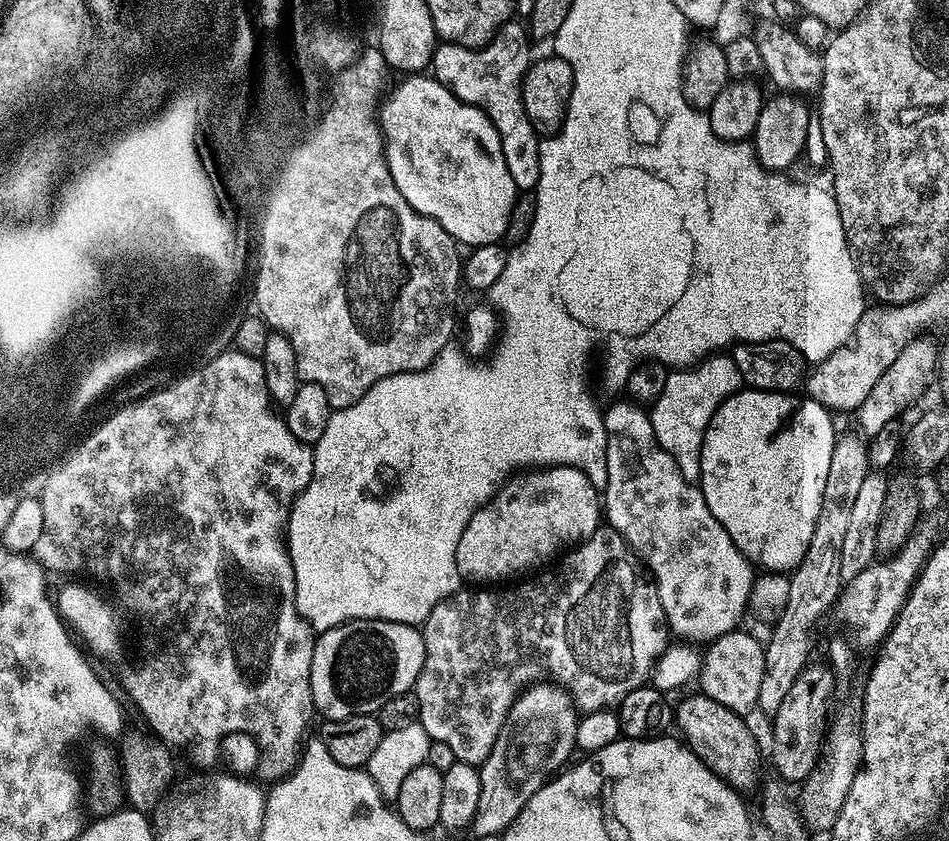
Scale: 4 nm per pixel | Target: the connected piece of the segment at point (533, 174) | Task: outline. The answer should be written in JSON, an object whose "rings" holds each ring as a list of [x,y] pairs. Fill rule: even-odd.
{"rings":[[[513,18],[496,31],[496,36],[482,48],[467,48],[457,44],[440,42],[432,53],[430,72],[434,79],[447,88],[464,104],[472,104],[481,108],[494,122],[500,135],[502,154],[506,158],[506,166],[510,170],[510,178],[514,178],[517,189],[528,194],[533,191],[540,177],[538,154],[541,137],[536,136],[537,125],[527,116],[523,108],[521,86],[529,65],[534,60],[528,53],[529,37],[526,28],[519,19]]]}

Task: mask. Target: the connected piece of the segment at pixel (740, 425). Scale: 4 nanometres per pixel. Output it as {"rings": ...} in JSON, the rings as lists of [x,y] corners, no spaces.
{"rings":[[[745,387],[734,393],[710,418],[710,426],[706,426],[706,434],[702,438],[700,447],[700,479],[698,487],[706,498],[706,506],[710,506],[710,514],[722,522],[726,534],[738,546],[738,550],[746,557],[749,564],[769,573],[791,573],[802,562],[806,550],[810,546],[810,537],[814,535],[814,526],[818,522],[818,510],[822,510],[822,490],[826,490],[826,474],[830,474],[830,458],[834,454],[834,446],[838,439],[836,428],[832,425],[833,413],[817,400],[803,398],[795,400],[795,395],[786,392],[763,392],[757,388]]]}

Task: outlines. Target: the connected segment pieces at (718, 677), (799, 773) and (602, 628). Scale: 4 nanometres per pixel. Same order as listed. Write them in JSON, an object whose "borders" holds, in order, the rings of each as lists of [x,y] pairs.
{"borders":[[[[730,631],[709,645],[710,650],[703,657],[698,685],[703,695],[714,698],[714,702],[726,706],[726,710],[734,710],[740,716],[747,717],[748,711],[758,705],[758,690],[762,687],[764,673],[765,645],[761,641],[759,644],[750,633],[740,631]]],[[[810,662],[806,665],[802,674],[794,678],[794,686],[790,686],[790,694],[786,694],[782,706],[771,717],[772,764],[776,767],[775,775],[785,782],[804,780],[808,775],[811,777],[812,763],[815,762],[819,750],[820,753],[822,750],[822,739],[826,734],[824,722],[828,718],[828,703],[836,692],[836,679],[838,679],[837,673],[827,663],[824,664]]],[[[611,526],[597,528],[590,539],[585,540],[583,544],[577,544],[551,570],[541,571],[539,574],[533,575],[520,583],[522,584],[518,585],[517,588],[504,586],[499,590],[468,590],[472,592],[461,590],[455,592],[442,602],[438,602],[438,606],[434,606],[434,610],[430,610],[430,614],[424,619],[422,625],[424,665],[418,674],[414,689],[420,703],[420,719],[418,722],[424,727],[426,734],[432,741],[450,746],[450,749],[456,755],[457,761],[462,764],[479,766],[484,763],[484,760],[490,754],[490,750],[494,750],[494,742],[506,722],[506,714],[510,710],[510,706],[525,688],[543,681],[545,678],[551,678],[571,692],[577,707],[585,713],[600,709],[611,709],[613,706],[619,705],[620,700],[626,698],[626,694],[630,694],[636,688],[645,687],[649,683],[656,661],[667,651],[670,645],[668,619],[664,617],[662,602],[658,598],[656,585],[643,563],[630,551],[628,543],[622,538],[622,534],[618,534],[618,530],[614,530]]]]}

